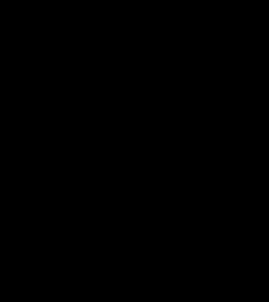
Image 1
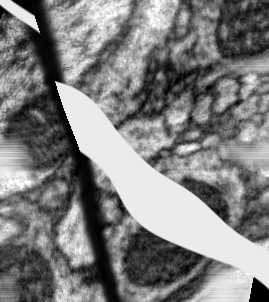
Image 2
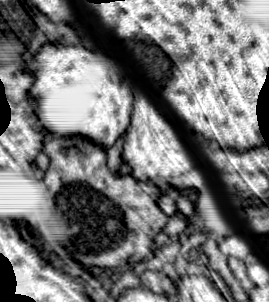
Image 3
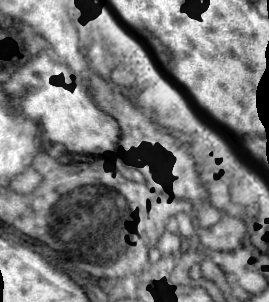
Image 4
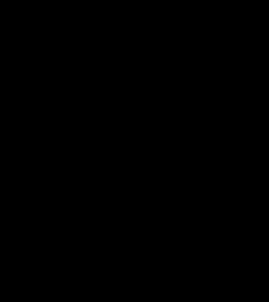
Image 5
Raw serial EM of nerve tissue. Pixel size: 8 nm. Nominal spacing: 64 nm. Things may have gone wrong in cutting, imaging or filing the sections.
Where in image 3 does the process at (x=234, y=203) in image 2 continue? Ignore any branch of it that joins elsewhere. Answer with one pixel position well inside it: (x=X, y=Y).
(x=103, y=220)

